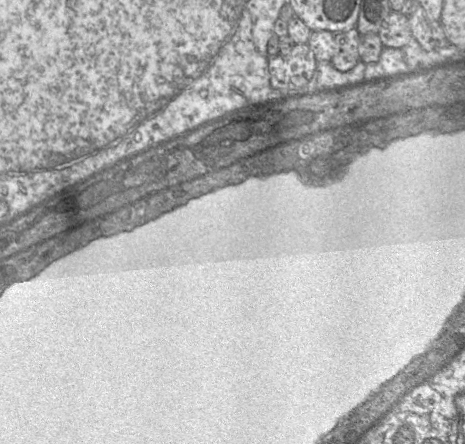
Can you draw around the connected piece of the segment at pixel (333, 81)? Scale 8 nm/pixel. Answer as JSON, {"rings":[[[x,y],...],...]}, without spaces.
{"rings":[[[317,61],[316,70],[308,84],[303,88],[292,89],[292,95],[322,92],[363,83],[365,64],[358,62],[351,70],[341,72],[331,62]]]}

